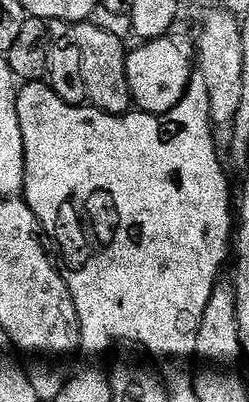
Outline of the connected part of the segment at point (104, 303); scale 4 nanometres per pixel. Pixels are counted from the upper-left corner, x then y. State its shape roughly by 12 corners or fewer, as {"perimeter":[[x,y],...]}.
{"perimeter":[[209,88],[18,91],[82,353],[190,359],[233,250]]}

